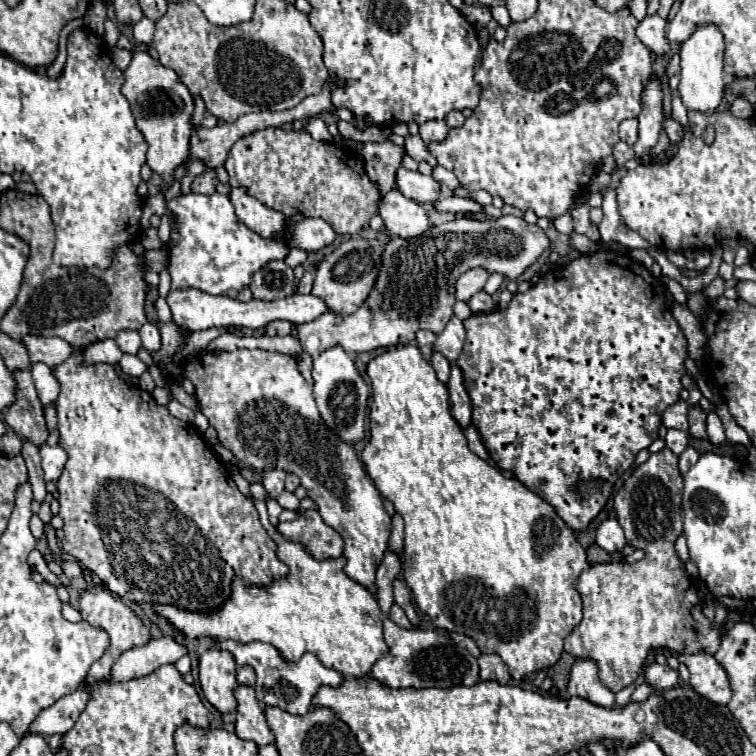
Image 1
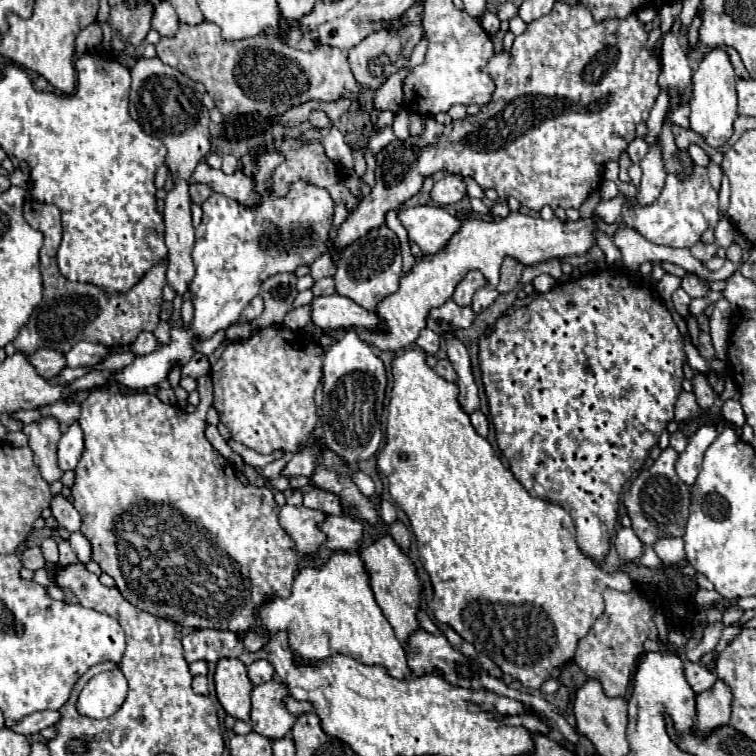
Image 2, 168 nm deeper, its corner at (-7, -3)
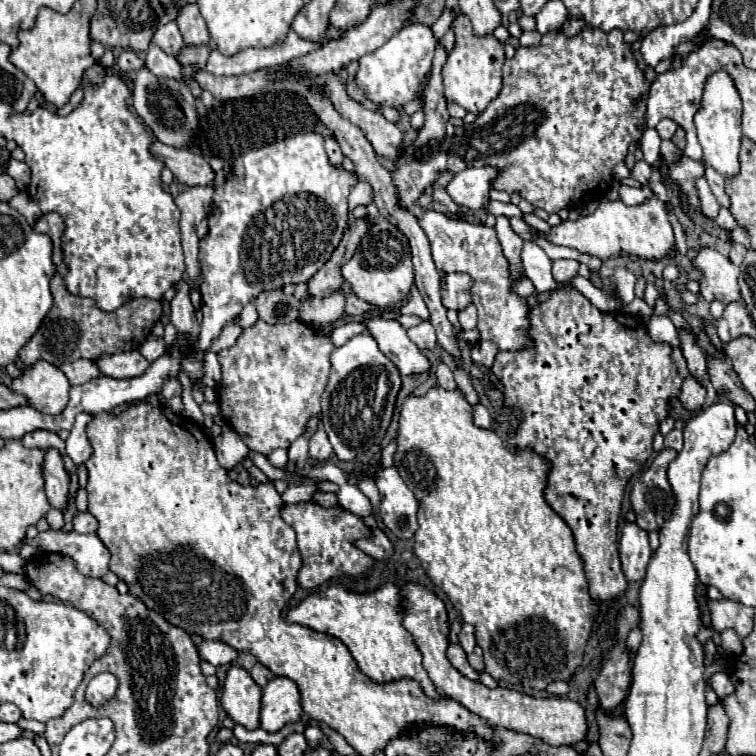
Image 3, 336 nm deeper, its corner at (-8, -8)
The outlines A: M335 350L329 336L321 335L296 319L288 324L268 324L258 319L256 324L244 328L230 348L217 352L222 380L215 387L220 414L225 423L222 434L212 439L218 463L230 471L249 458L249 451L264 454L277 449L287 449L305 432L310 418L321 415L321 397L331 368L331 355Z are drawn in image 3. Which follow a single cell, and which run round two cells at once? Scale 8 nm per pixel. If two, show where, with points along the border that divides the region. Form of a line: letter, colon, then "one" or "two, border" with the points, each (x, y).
A: two, border (225, 423), (235, 431), (240, 441), (249, 450)

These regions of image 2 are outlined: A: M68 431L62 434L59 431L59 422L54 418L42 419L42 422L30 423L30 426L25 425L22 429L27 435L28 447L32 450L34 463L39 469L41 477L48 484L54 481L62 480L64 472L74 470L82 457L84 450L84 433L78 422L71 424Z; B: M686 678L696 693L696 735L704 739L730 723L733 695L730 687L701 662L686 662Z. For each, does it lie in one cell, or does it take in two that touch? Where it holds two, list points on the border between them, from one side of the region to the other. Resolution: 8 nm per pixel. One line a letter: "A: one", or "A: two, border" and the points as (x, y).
A: two, border (62, 434), (57, 444), (57, 465), (63, 472)
B: two, border (718, 681), (709, 689), (702, 690), (696, 694)

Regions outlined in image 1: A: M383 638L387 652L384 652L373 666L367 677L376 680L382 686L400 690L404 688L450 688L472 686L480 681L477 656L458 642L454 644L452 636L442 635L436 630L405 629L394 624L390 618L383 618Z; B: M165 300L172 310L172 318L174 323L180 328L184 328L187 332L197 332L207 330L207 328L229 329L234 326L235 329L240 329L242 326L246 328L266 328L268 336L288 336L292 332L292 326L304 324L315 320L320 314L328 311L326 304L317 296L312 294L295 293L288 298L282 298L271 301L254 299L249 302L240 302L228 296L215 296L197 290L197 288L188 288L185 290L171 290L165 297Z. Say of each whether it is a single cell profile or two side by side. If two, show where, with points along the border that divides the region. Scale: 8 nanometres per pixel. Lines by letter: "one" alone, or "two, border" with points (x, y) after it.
A: one
B: two, border (292, 325), (285, 319), (275, 319), (265, 327)

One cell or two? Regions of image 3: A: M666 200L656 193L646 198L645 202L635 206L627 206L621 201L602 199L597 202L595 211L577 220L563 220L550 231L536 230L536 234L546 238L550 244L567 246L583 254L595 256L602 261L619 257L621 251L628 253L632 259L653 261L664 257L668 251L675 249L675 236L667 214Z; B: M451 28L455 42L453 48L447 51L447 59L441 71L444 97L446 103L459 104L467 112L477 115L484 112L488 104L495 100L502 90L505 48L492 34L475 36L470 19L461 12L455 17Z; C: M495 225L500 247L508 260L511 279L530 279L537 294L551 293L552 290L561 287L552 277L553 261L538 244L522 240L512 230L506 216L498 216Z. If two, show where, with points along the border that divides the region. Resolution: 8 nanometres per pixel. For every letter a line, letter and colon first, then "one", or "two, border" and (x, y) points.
A: one
B: one
C: two, border (525, 241), (520, 252), (524, 277)

